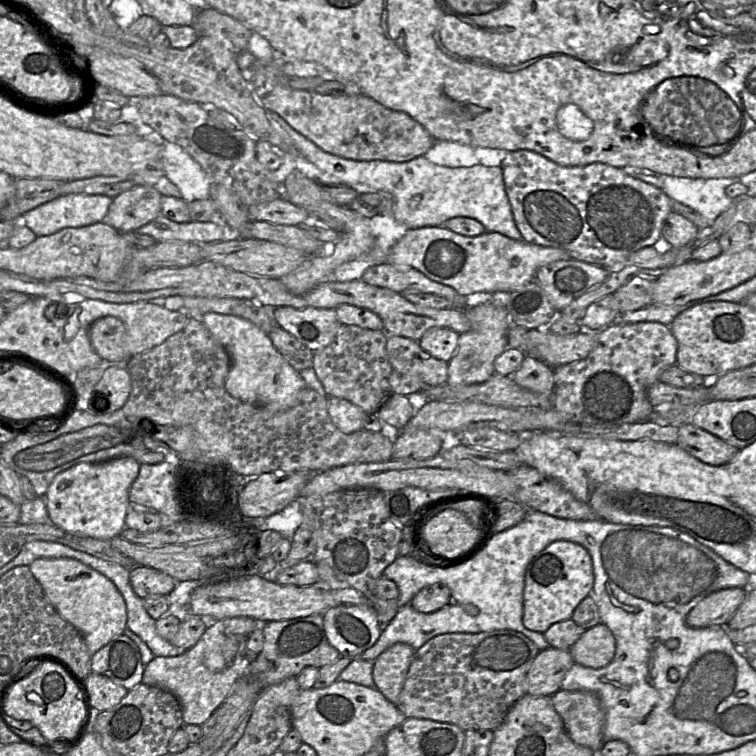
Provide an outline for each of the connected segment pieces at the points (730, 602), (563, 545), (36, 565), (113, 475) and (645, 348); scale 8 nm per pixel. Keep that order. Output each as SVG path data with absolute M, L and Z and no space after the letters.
M726 588L703 598L686 617L686 624L692 628L725 626L746 598L745 588Z
M558 540L548 545L529 563L525 573L523 625L544 633L552 624L572 617L578 604L591 595L594 585L593 561L585 547Z
M38 558L29 568L55 610L81 633L91 656L114 637L123 635L126 604L109 578L72 558Z
M131 456L104 462L82 462L59 473L50 484L45 503L50 521L57 527L79 536L110 541L119 536L132 504L129 491L138 477L140 463Z
M616 322L596 332L596 346L584 359L553 368L554 389L551 408L568 423L587 424L603 428L649 420L653 411L647 391L659 381L663 370L676 364L678 343L669 326L658 322Z

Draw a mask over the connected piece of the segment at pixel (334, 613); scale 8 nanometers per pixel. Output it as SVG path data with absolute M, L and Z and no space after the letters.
M342 604L329 608L322 615L325 635L340 657L358 658L372 647L381 634L381 626L374 608L369 605Z

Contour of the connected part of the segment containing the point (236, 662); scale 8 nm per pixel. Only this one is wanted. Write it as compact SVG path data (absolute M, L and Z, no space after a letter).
M233 617L216 621L211 627L206 628L196 645L182 655L176 657L155 656L144 668L142 683L171 692L180 702L184 724L201 726L228 697L237 680L246 673L250 663L247 655L247 641L259 623L266 622L256 621L249 617Z

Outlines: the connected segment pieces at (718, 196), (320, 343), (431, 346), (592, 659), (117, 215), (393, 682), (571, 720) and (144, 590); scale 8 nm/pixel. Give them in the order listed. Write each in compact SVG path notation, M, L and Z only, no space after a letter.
M640 168L640 169L642 170L642 173L646 173L647 175L653 175L653 176L654 176L654 175L659 175L660 178L661 178L661 180L662 180L662 182L663 182L663 185L662 185L662 187L661 187L661 190L663 190L672 200L676 200L676 201L678 201L678 202L680 202L680 203L682 203L682 204L685 204L686 206L688 206L688 207L690 207L690 208L692 208L692 209L694 209L694 210L696 210L696 211L699 212L704 218L706 218L708 221L714 221L722 212L726 211L726 210L732 205L732 199L729 198L729 197L725 194L725 189L726 189L727 186L729 186L729 185L731 185L731 184L733 184L733 183L738 182L739 179L741 179L742 177L744 177L744 175L742 175L742 176L740 176L740 177L734 177L734 178L713 178L713 179L687 178L687 177L675 177L675 176L668 176L668 175L660 175L660 174L657 174L657 173L655 173L655 172L651 171L651 170L649 170L649 169L642 169L642 168Z
M281 306L274 309L273 319L312 352L331 344L342 327L334 309Z
M431 328L418 341L430 356L449 362L458 348L459 334L449 328Z
M603 623L585 630L569 648L575 664L599 669L607 666L614 658L616 642L611 630Z
M137 186L116 196L105 222L121 233L137 231L161 214L162 195L149 186Z
M396 643L374 661L372 677L376 688L391 703L397 705L414 650L405 643Z
M560 689L550 698L572 741L599 752L604 743L605 714L598 696L587 691Z
M134 565L129 570L131 586L141 599L168 595L175 587L176 580L160 570L142 565Z

